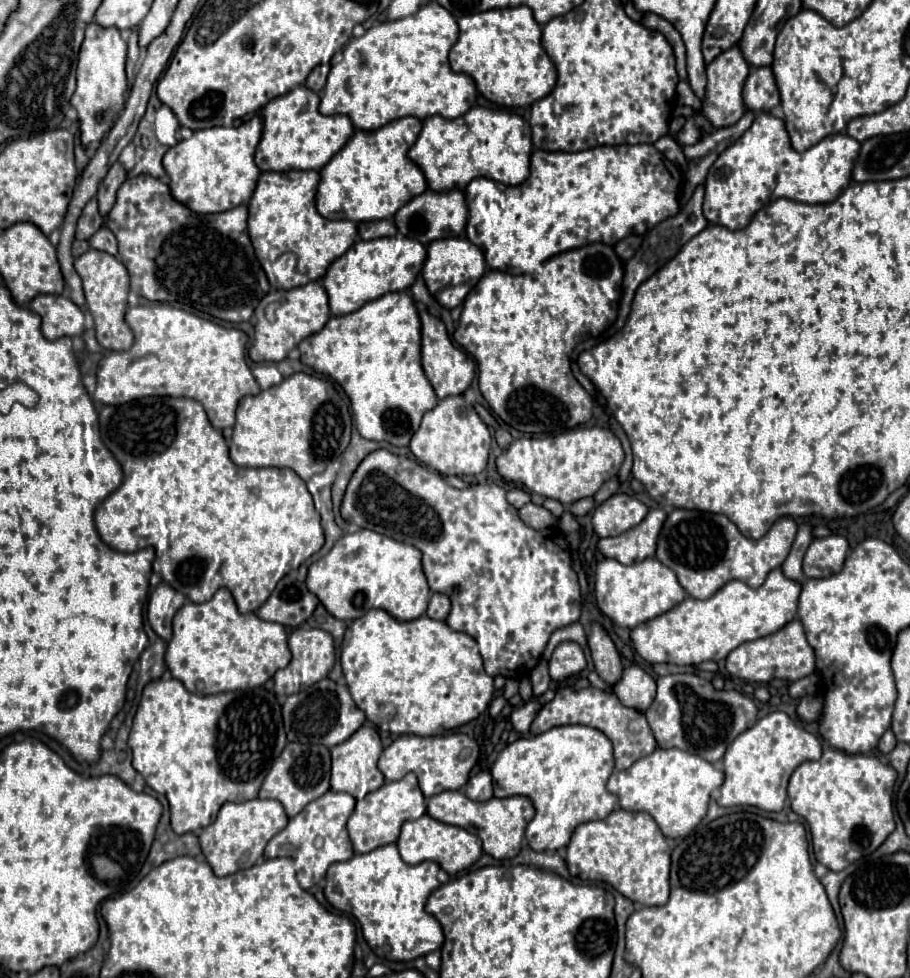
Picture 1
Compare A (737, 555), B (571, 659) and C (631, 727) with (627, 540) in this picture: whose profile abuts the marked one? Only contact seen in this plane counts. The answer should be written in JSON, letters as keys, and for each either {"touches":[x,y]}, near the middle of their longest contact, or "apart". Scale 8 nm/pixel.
{"A":{"touches":[659,533]},"B":"apart","C":"apart"}

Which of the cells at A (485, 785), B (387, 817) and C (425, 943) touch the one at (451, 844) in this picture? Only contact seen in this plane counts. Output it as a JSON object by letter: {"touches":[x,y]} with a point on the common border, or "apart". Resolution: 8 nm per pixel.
{"A":"apart","B":{"touches":[407,821]},"C":{"touches":[415,863]}}

